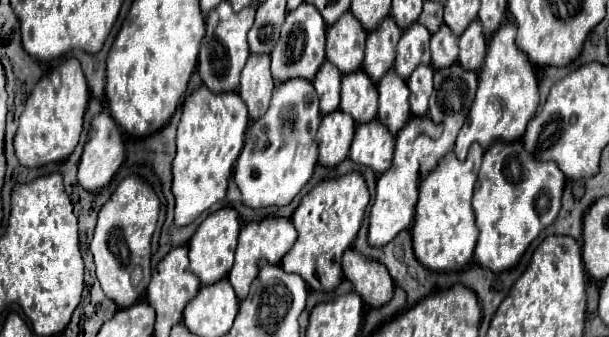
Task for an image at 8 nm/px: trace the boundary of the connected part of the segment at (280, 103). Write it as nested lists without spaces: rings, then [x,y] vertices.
[[[293,78],[273,92],[269,110],[245,132],[245,146],[235,164],[235,184],[251,208],[285,206],[307,184],[317,164],[317,128],[321,124],[319,100],[309,80]]]

